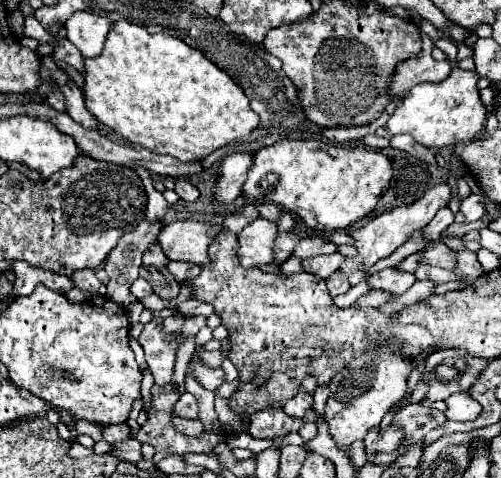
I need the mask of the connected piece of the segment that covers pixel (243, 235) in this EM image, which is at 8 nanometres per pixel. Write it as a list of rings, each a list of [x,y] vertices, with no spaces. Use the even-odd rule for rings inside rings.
[[[257,217],[241,233],[237,233],[237,255],[243,267],[259,267],[271,263],[271,247],[277,235],[277,225],[263,217]]]

